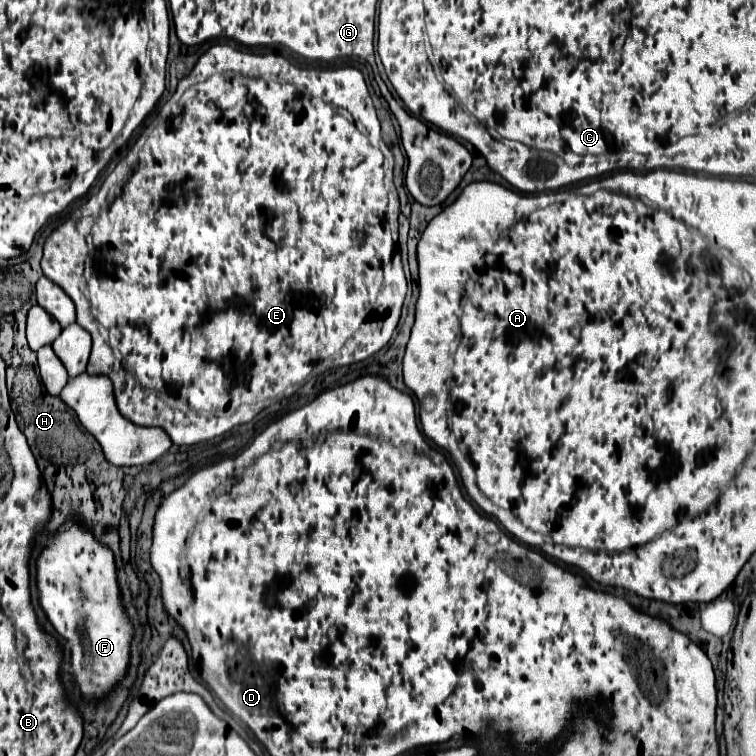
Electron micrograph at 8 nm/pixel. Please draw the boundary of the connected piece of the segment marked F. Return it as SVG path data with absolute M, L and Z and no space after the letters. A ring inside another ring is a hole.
M70 521L40 553L36 565L40 605L54 629L70 641L74 679L84 697L100 699L126 675L134 633L122 607L114 555L84 525Z

